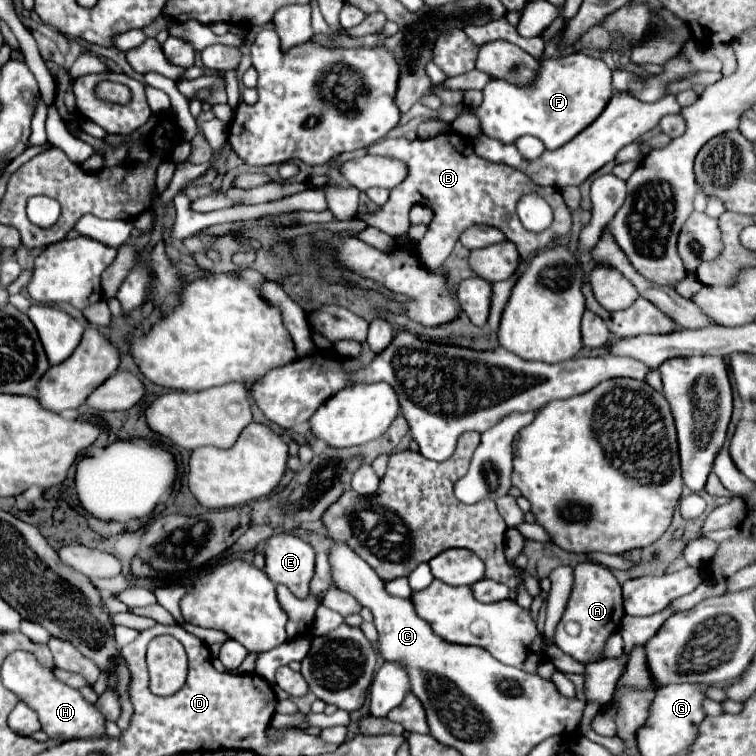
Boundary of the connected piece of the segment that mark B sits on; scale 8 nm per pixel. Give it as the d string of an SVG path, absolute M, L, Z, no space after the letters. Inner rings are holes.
M439 134L435 138L427 140L407 140L407 138L385 138L373 146L367 148L367 154L377 156L393 156L409 166L409 174L403 180L403 184L395 186L391 190L389 200L379 208L379 212L357 212L357 218L363 220L367 226L375 226L383 230L389 236L405 234L409 228L409 210L413 204L423 204L433 210L433 220L429 224L429 230L419 242L419 256L429 268L439 268L449 252L453 250L455 242L459 240L461 232L475 224L487 224L501 228L505 236L517 246L521 260L535 254L537 250L543 250L547 244L553 244L559 236L567 234L571 228L571 212L565 206L559 190L555 188L539 188L535 186L523 172L505 166L495 164L483 158L477 158L473 152L455 152L451 146L451 140L447 134ZM537 192L541 194L547 204L553 208L555 220L549 228L543 232L529 232L521 226L521 220L515 214L515 206L523 194Z

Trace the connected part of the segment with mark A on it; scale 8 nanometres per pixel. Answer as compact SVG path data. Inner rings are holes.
M593 562L577 564L573 574L575 574L573 590L563 612L563 618L555 628L555 644L575 660L589 664L601 658L601 648L605 640L617 630L621 618L625 616L621 586L605 566Z

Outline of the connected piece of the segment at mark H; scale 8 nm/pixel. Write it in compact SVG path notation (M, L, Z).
M11 652L1 666L3 686L17 696L19 702L27 704L37 712L43 732L49 738L57 740L85 740L85 738L103 738L105 732L105 716L97 710L95 704L89 704L79 690L59 682L53 674L55 668L45 668L39 660L29 652Z

